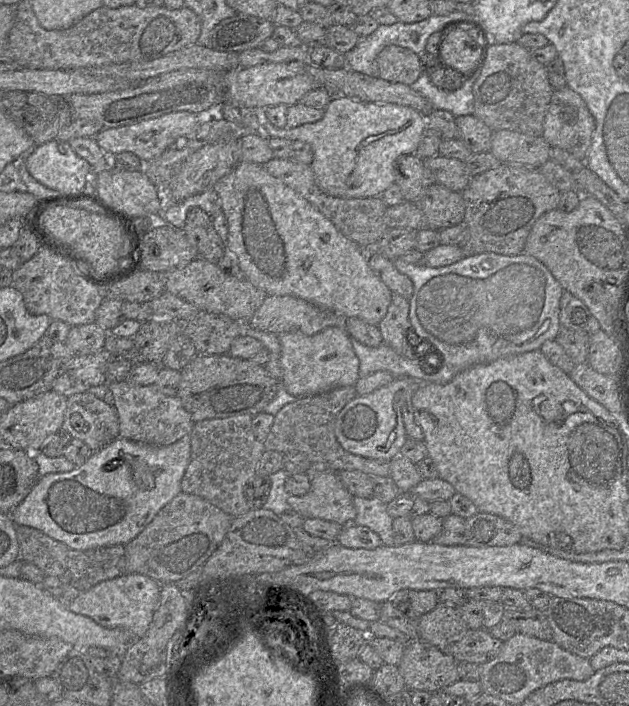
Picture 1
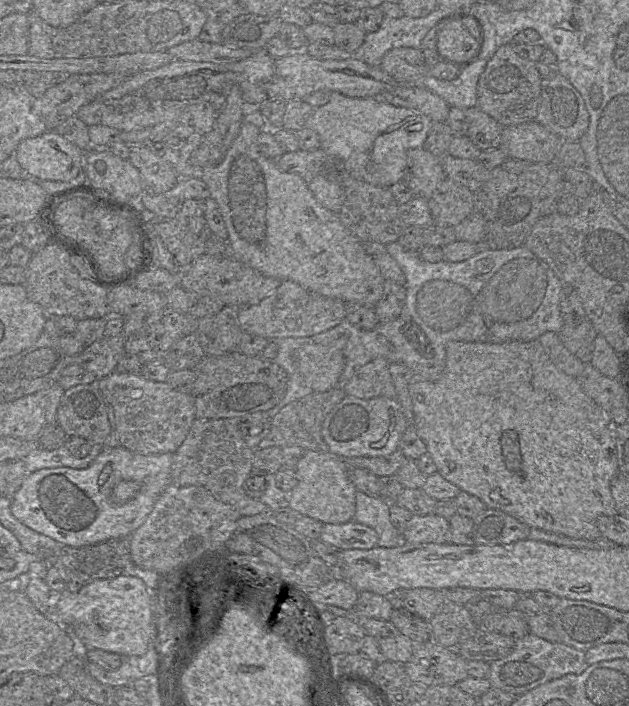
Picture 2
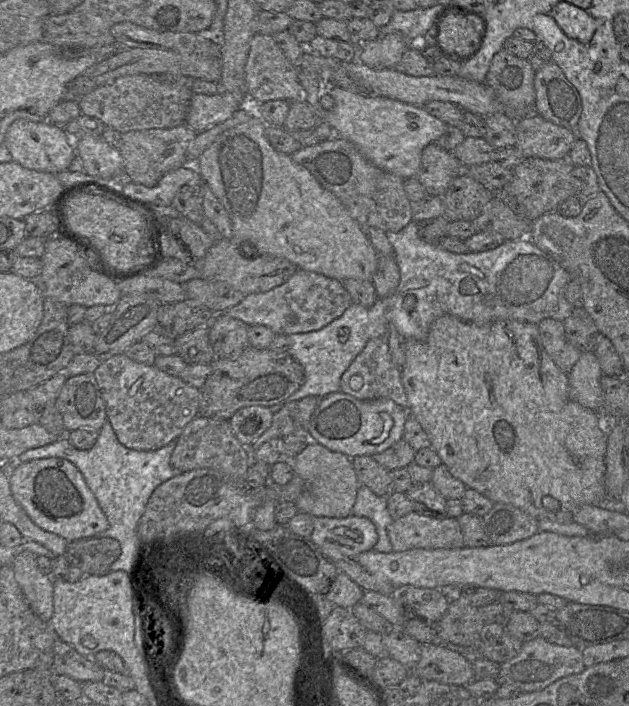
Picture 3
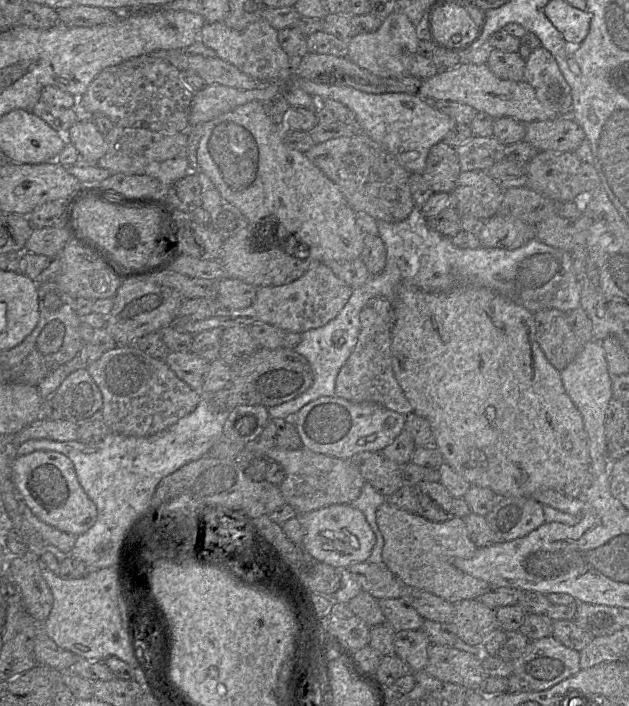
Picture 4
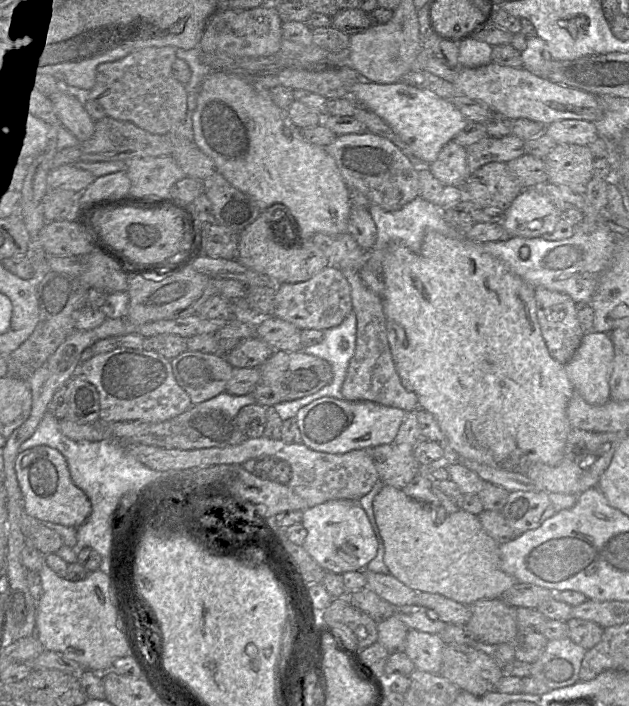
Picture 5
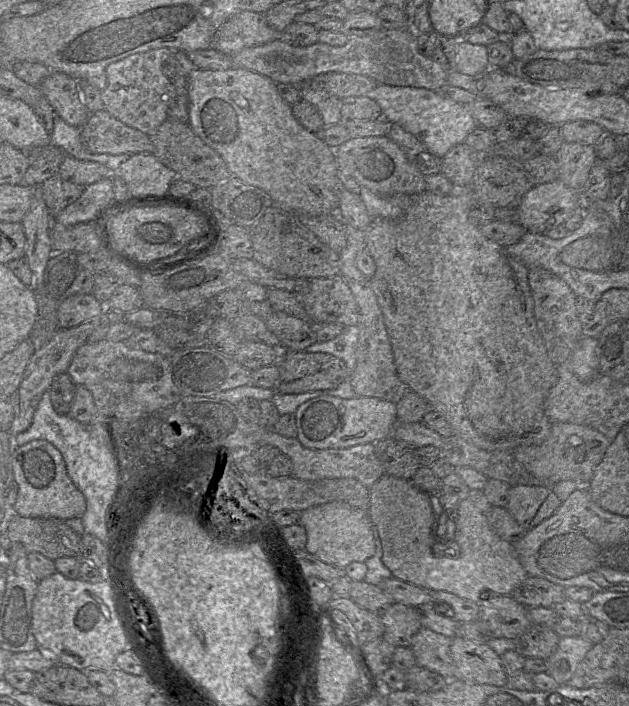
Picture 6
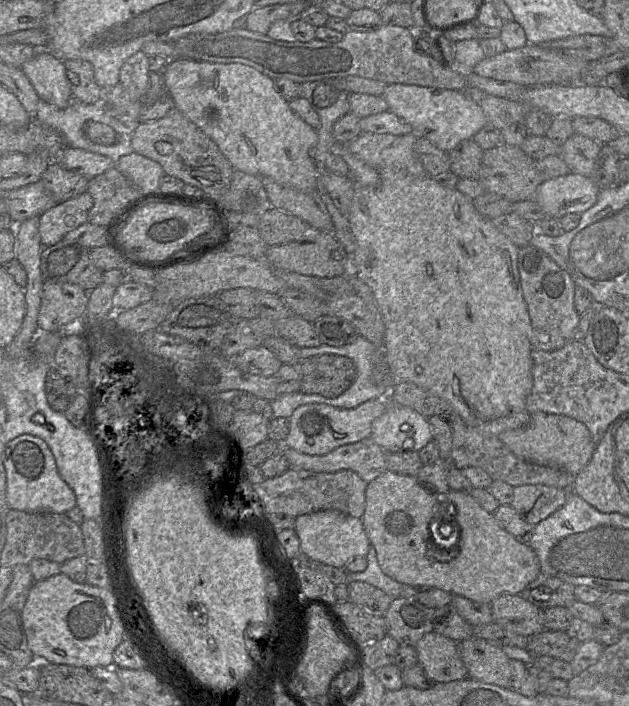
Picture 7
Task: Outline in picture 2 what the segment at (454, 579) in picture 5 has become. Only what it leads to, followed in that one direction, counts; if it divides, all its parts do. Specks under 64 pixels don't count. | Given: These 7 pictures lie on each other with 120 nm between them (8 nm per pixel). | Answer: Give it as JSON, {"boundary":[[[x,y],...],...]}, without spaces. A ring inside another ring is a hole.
{"boundary":[[[436,513],[412,515],[402,537],[408,543],[450,543],[449,519]]]}

